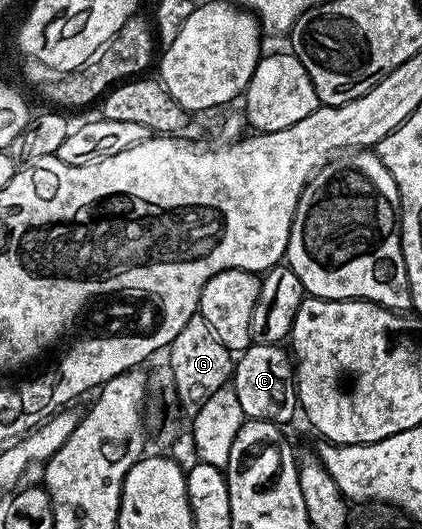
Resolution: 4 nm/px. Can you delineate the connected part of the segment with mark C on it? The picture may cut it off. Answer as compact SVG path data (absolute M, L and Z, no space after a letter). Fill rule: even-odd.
M283 344L249 345L235 358L230 384L247 420L269 421L284 427L298 413L296 366L291 352Z

